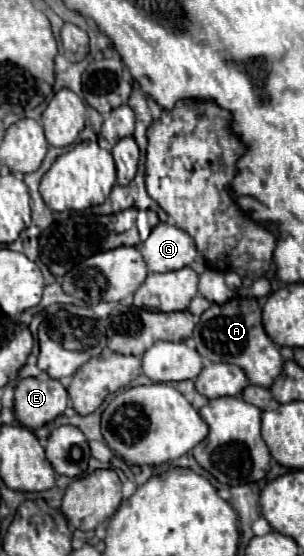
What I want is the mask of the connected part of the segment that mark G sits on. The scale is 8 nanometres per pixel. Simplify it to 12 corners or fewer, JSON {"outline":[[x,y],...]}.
{"outline":[[160,222],[138,244],[150,272],[172,272],[196,258],[192,236]]}

